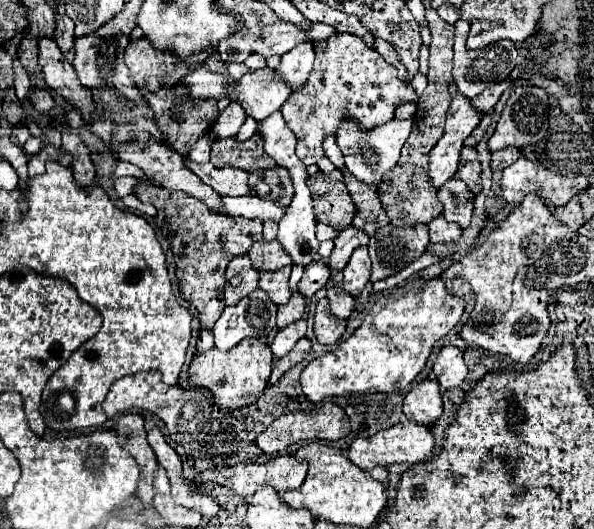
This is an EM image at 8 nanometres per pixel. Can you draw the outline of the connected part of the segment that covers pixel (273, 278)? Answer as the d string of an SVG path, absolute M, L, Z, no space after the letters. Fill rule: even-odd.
M282 267L278 271L262 271L260 273L260 289L268 293L268 297L274 305L286 303L292 295L288 289L290 271L292 271L292 267Z

